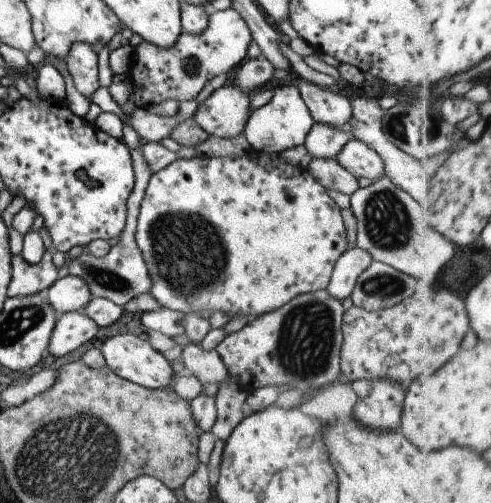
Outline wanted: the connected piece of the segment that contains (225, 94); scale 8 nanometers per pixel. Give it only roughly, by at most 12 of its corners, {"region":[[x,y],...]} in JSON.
{"region":[[232,84],[197,104],[209,136],[243,133],[251,98]]}

